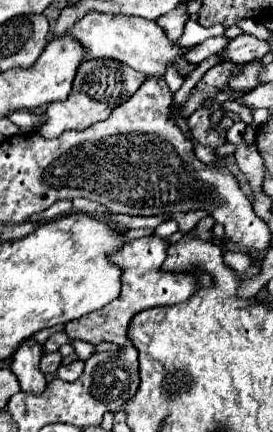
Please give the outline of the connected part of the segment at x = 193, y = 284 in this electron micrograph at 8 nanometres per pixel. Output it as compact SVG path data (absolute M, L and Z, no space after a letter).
M150 235L150 237L140 237L140 239L134 239L134 241L128 241L118 251L110 253L108 259L122 269L122 293L120 293L120 297L116 297L106 307L92 311L90 315L84 315L82 319L66 323L64 333L70 339L80 339L80 341L86 341L86 343L92 343L92 345L98 345L98 343L104 343L104 341L122 345L128 339L126 329L128 329L132 315L136 315L144 309L150 309L150 307L164 307L164 305L182 303L200 285L210 283L208 275L184 275L184 273L174 275L174 273L160 271L160 265L166 259L168 245L170 243L166 239Z

